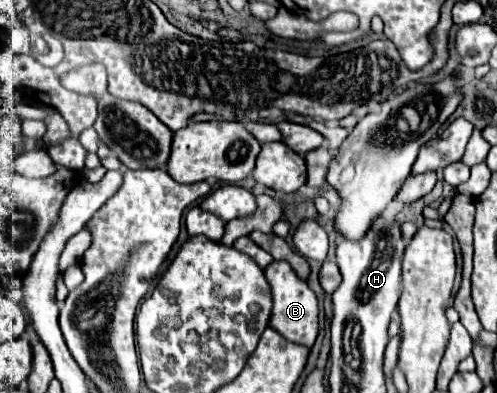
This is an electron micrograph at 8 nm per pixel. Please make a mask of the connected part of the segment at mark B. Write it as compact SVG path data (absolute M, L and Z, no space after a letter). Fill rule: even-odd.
M272 262L264 276L272 286L272 314L270 314L270 328L274 328L280 336L288 342L302 344L310 348L318 336L318 300L316 294L308 288L306 282L296 278L296 272L288 266L288 262Z

